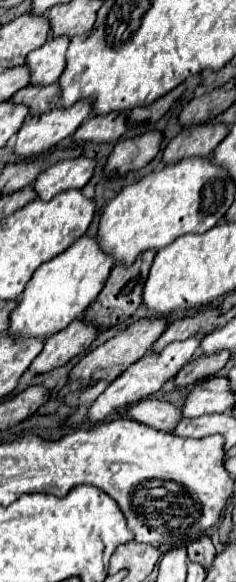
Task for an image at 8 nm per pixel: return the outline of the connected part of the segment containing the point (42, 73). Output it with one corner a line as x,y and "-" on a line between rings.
50,37
42,47
34,49
26,63
32,69
30,83
34,85
50,85
58,81
66,67
66,49
70,45
68,37

